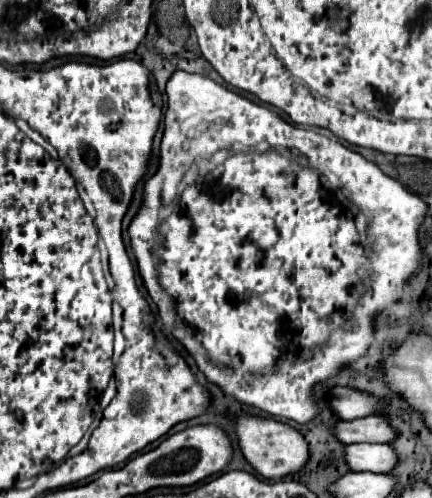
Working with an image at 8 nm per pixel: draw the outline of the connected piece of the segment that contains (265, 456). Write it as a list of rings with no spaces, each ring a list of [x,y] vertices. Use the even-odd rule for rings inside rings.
[[[243,416],[237,420],[237,436],[243,456],[265,478],[281,480],[285,476],[301,472],[305,468],[305,462],[309,462],[309,446],[305,446],[305,438],[301,438],[301,432],[289,424],[271,418]]]

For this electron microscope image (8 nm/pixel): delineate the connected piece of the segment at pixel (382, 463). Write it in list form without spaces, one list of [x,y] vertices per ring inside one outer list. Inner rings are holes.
[[[349,444],[345,460],[353,472],[391,472],[397,466],[397,454],[389,444]]]

